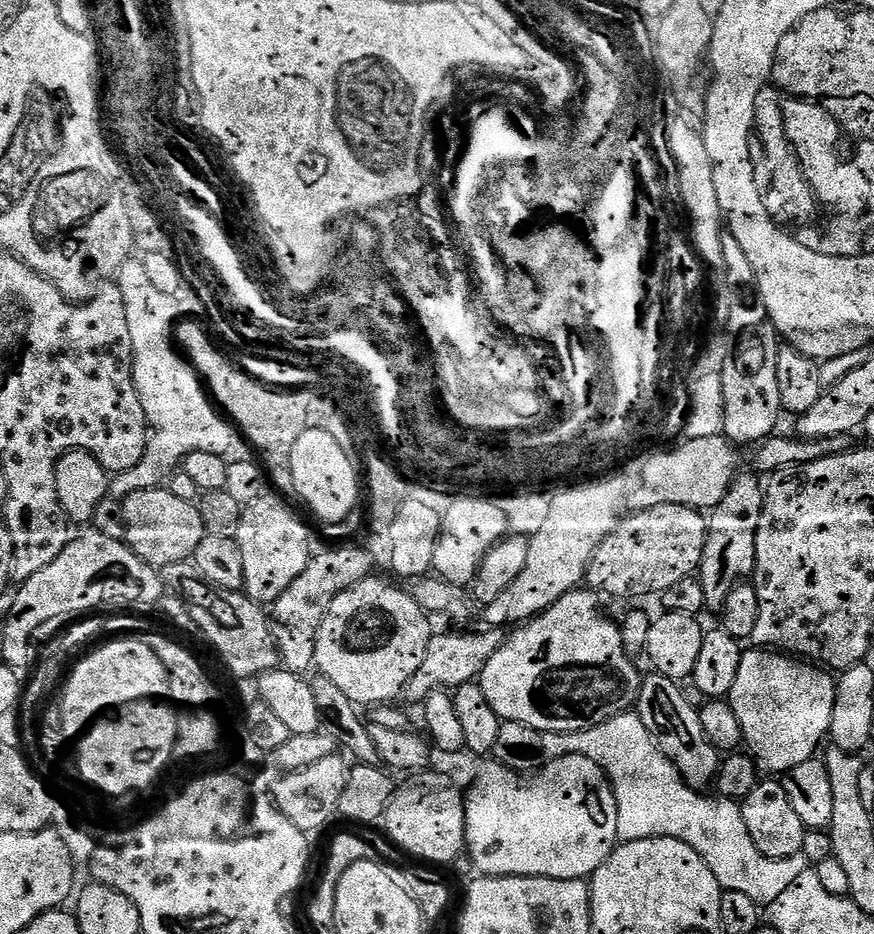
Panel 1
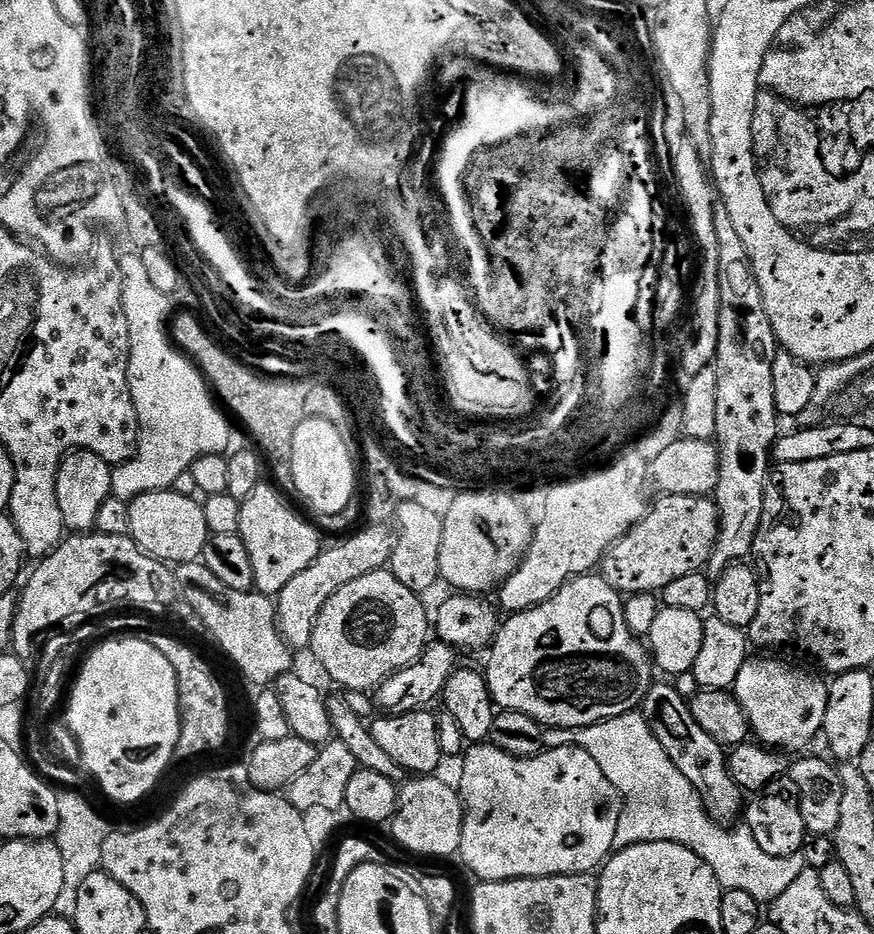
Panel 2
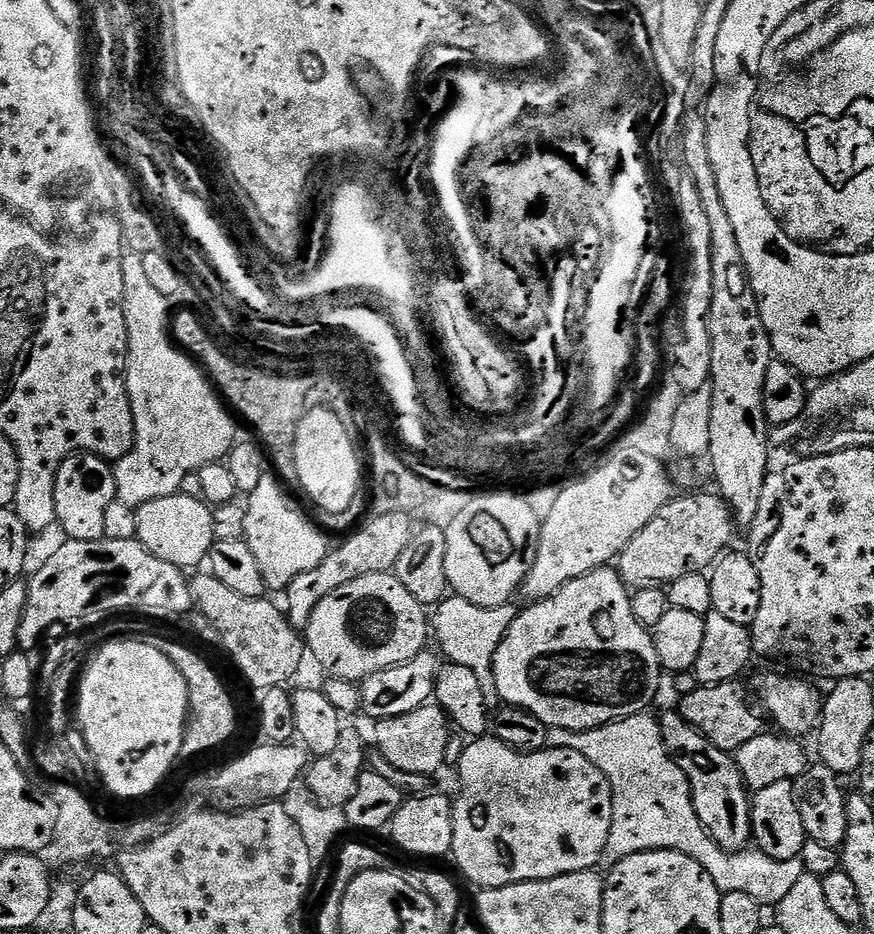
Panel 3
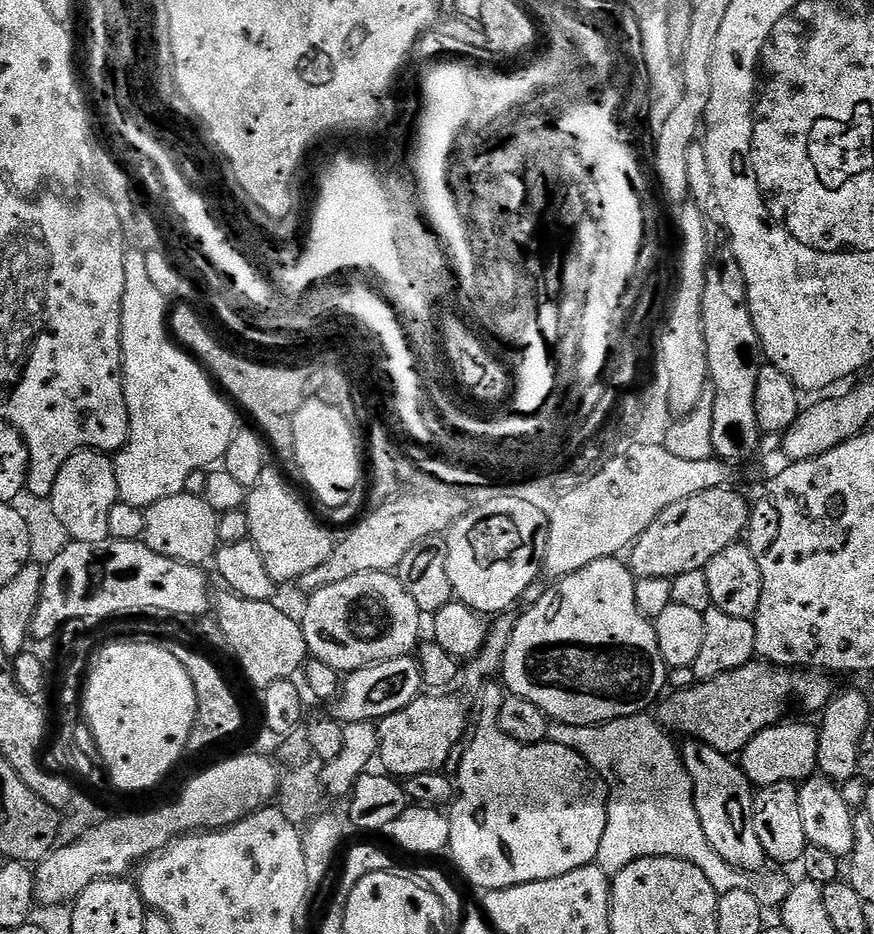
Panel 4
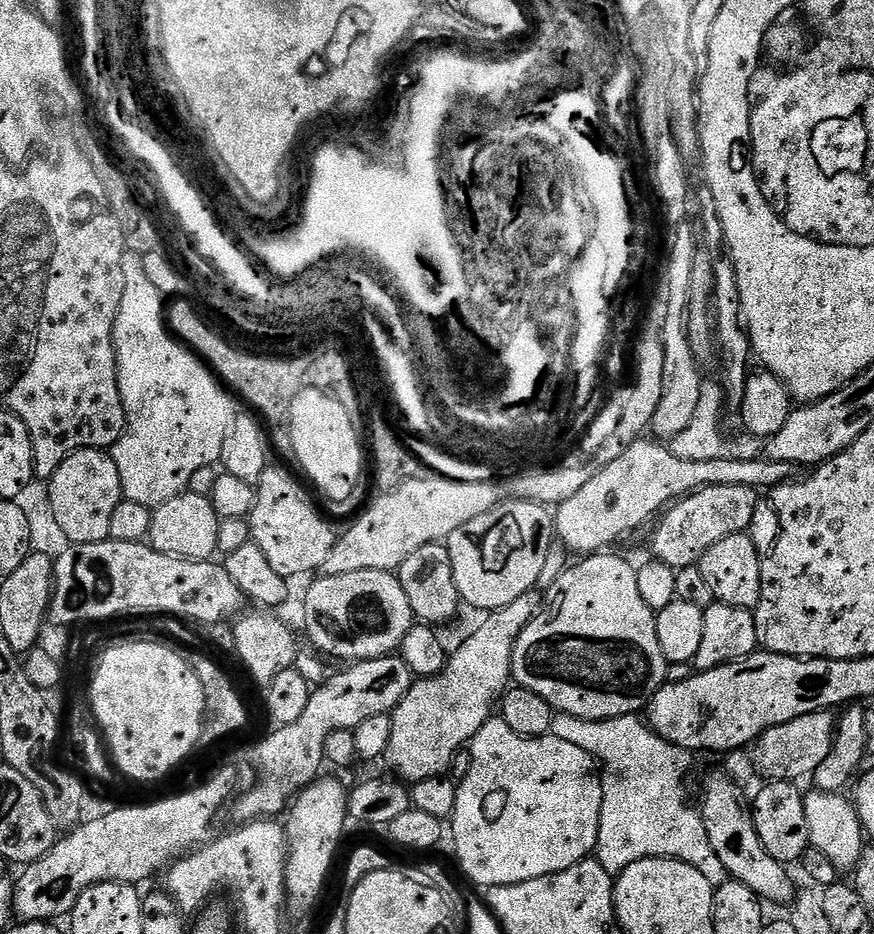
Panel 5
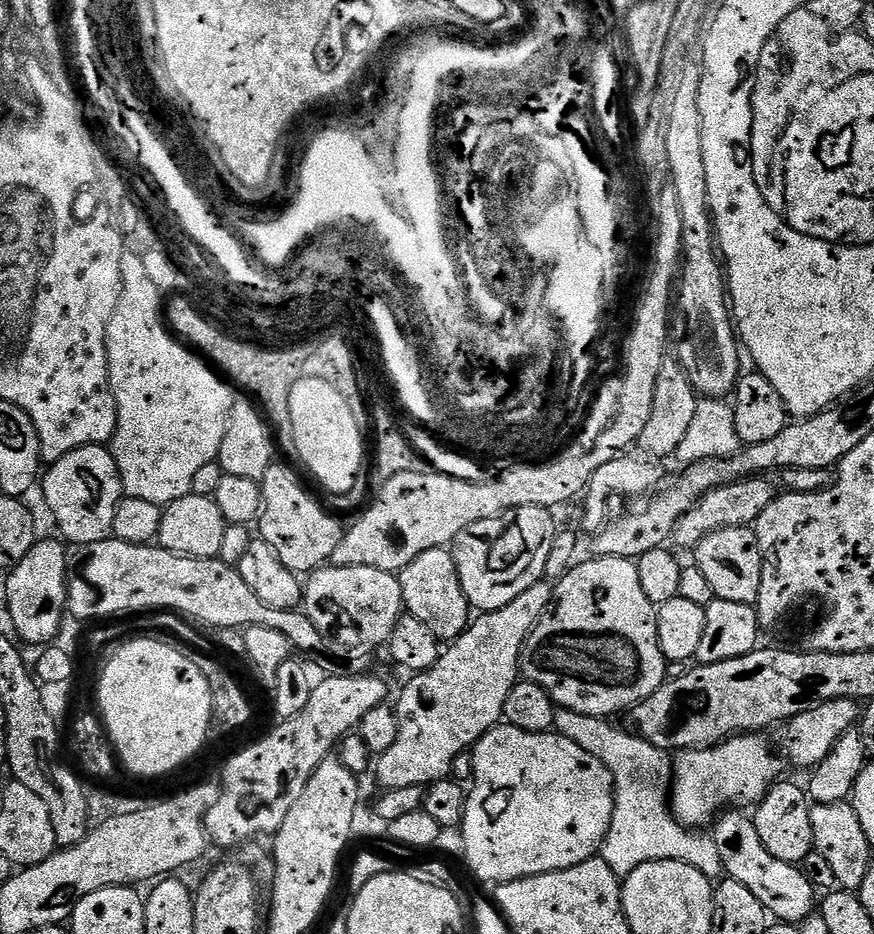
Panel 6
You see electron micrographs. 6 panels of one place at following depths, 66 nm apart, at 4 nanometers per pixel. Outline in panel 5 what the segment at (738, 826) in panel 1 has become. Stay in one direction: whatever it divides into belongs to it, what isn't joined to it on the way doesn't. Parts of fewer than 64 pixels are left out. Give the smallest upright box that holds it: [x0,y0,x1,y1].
[551,712,730,886]

